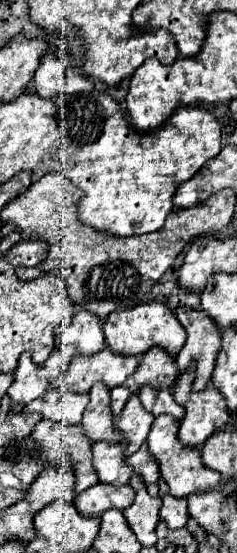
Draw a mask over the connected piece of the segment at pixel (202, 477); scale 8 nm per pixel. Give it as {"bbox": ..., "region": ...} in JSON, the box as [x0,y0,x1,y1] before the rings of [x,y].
{"bbox":[147,415,219,499],"region":[[[169,415],[155,417],[151,431],[149,431],[149,437],[147,437],[147,447],[159,465],[161,477],[165,479],[165,483],[171,489],[169,493],[175,495],[177,499],[185,499],[191,493],[205,493],[205,491],[215,489],[219,485],[219,473],[217,471],[205,471],[203,463],[199,463],[201,451],[183,451],[183,447],[179,447],[179,439],[175,439],[175,427],[177,425],[179,423],[175,423],[175,419],[169,419]]]}

